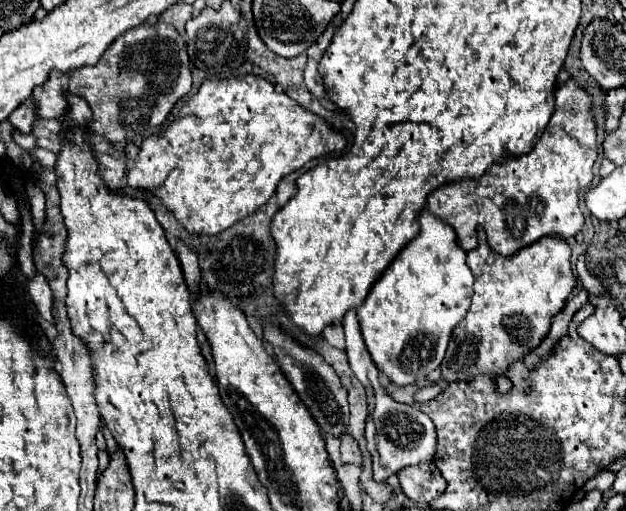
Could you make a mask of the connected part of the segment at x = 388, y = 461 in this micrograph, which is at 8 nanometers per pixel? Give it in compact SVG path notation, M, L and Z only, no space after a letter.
M356 310L346 312L344 320L344 332L346 332L346 354L350 360L350 366L356 374L356 378L364 384L368 392L368 418L366 418L366 448L372 456L372 470L376 482L386 482L392 474L400 472L406 466L430 462L436 452L436 428L432 420L420 412L416 406L400 404L392 400L384 388L378 382L378 368L370 360L370 354L366 352L366 344L362 340L360 324Z

